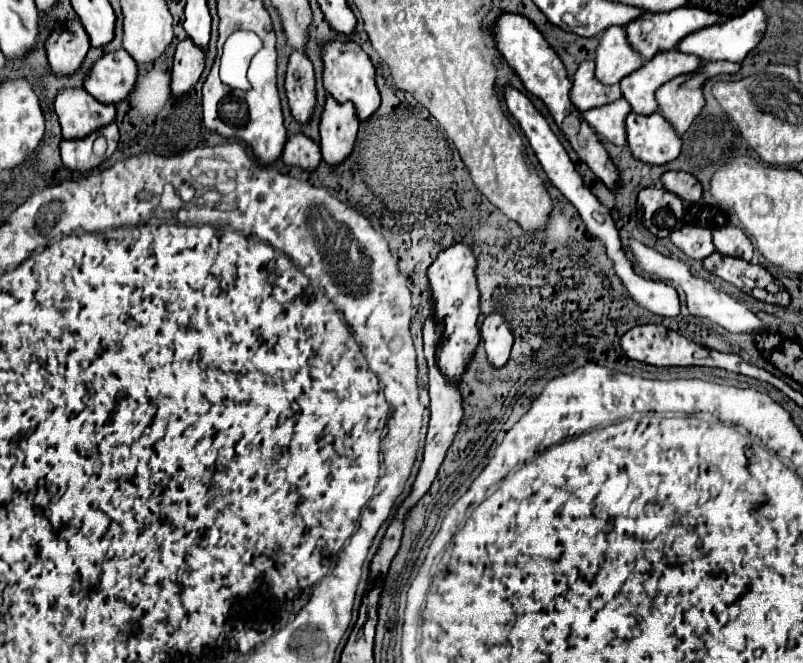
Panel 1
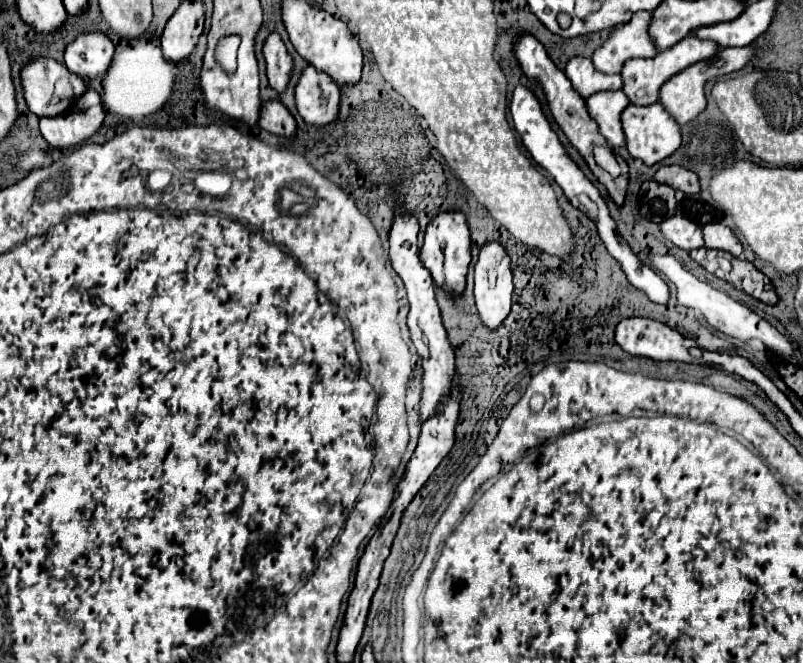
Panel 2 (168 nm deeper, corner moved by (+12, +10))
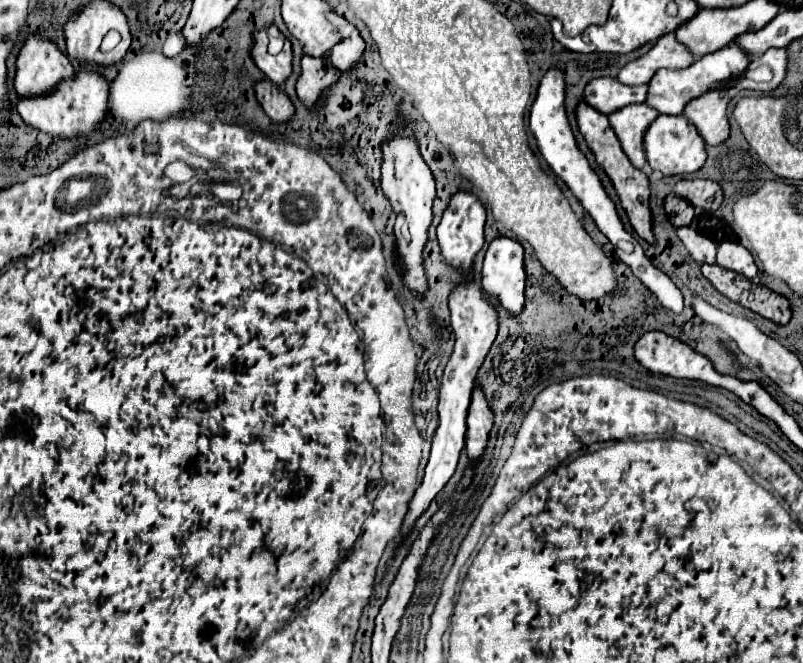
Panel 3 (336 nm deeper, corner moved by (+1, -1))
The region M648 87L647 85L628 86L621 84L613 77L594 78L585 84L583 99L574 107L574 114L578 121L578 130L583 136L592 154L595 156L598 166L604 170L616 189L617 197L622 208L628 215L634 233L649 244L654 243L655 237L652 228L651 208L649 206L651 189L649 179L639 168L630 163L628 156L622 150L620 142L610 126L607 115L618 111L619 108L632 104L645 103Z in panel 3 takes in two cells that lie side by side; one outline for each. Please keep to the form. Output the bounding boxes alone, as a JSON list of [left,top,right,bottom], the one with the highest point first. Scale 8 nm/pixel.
[[583,77,647,115],[574,99,655,244]]

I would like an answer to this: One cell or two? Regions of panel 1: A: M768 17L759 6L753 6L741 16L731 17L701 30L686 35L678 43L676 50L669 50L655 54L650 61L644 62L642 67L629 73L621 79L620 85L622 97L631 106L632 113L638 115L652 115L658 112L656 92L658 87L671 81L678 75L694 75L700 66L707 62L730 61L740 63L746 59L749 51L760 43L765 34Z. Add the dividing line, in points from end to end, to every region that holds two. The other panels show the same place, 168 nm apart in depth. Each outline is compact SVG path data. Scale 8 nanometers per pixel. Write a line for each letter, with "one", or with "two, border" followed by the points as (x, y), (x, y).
A: two, border (675, 50), (694, 54), (702, 63)

